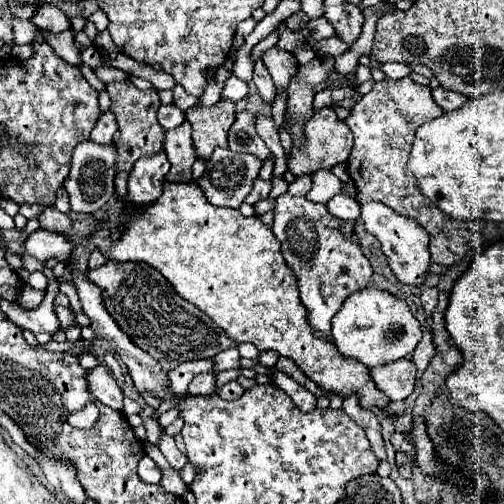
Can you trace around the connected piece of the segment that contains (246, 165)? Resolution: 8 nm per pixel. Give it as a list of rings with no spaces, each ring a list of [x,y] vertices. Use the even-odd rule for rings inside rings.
[[[217,148],[213,156],[207,160],[207,170],[205,176],[197,182],[203,190],[205,196],[211,200],[215,206],[227,206],[227,208],[239,208],[245,196],[251,192],[253,182],[263,166],[263,160],[259,160],[253,154],[243,154],[243,152],[233,152],[229,148]]]

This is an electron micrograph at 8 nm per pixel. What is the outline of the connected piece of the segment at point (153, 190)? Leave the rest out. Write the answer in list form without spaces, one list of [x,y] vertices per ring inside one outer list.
[[[163,150],[137,160],[129,174],[129,194],[125,200],[129,200],[133,206],[155,202],[163,192],[163,178],[167,176],[169,168],[171,164]]]

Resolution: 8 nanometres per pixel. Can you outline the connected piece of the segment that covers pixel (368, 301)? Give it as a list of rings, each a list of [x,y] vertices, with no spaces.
[[[373,286],[355,292],[333,316],[333,342],[345,358],[355,358],[367,368],[385,366],[409,356],[421,340],[421,328],[409,306],[389,292]]]

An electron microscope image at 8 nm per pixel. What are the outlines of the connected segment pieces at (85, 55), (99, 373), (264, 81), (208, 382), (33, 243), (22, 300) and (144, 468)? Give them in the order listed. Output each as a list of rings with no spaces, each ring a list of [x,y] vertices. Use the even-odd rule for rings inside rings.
[[[95,46],[83,48],[83,50],[79,52],[79,56],[81,56],[81,62],[83,62],[85,66],[89,66],[89,68],[95,68],[95,66],[99,66],[99,64],[105,64],[105,62],[107,62],[107,60],[97,52],[97,48],[95,48]]]
[[[99,364],[91,370],[87,370],[87,390],[91,394],[93,400],[99,400],[115,410],[121,410],[123,404],[123,392],[119,390],[115,378],[111,376],[111,372],[107,370],[107,366]]]
[[[261,60],[254,63],[253,82],[255,82],[255,86],[257,86],[263,102],[272,105],[275,99],[275,88],[273,80],[271,80],[271,76],[269,76],[269,72],[267,72],[267,68],[265,68],[265,64]]]
[[[205,372],[205,374],[197,374],[191,384],[189,384],[189,394],[199,396],[199,394],[213,394],[215,392],[215,376]]]
[[[41,228],[35,230],[33,234],[29,234],[27,240],[23,242],[23,252],[39,262],[47,262],[49,258],[67,262],[73,248],[75,248],[75,244],[71,240],[67,240],[63,234],[41,230]]]
[[[25,284],[25,286],[21,288],[21,294],[19,294],[19,304],[21,304],[23,308],[33,310],[33,308],[41,306],[43,298],[45,298],[45,290],[35,290],[35,288],[31,288],[29,284]]]
[[[145,454],[139,462],[139,478],[147,484],[161,484],[161,478],[163,478],[163,472],[161,468]]]

